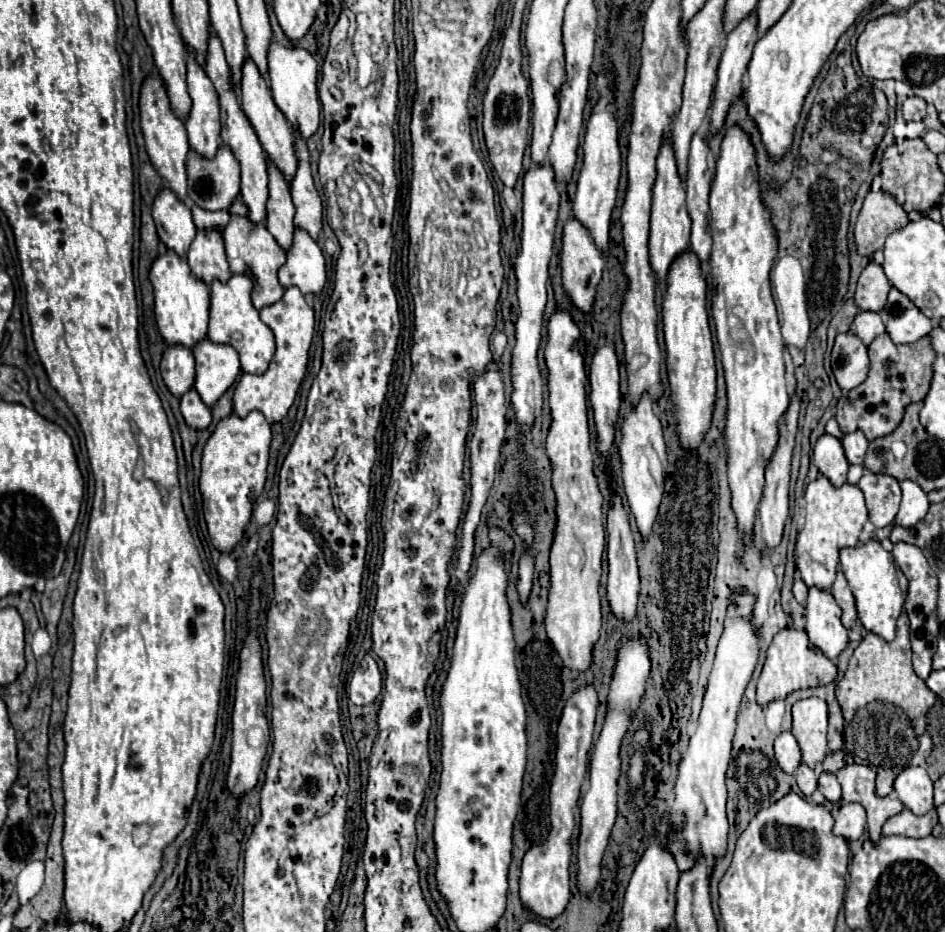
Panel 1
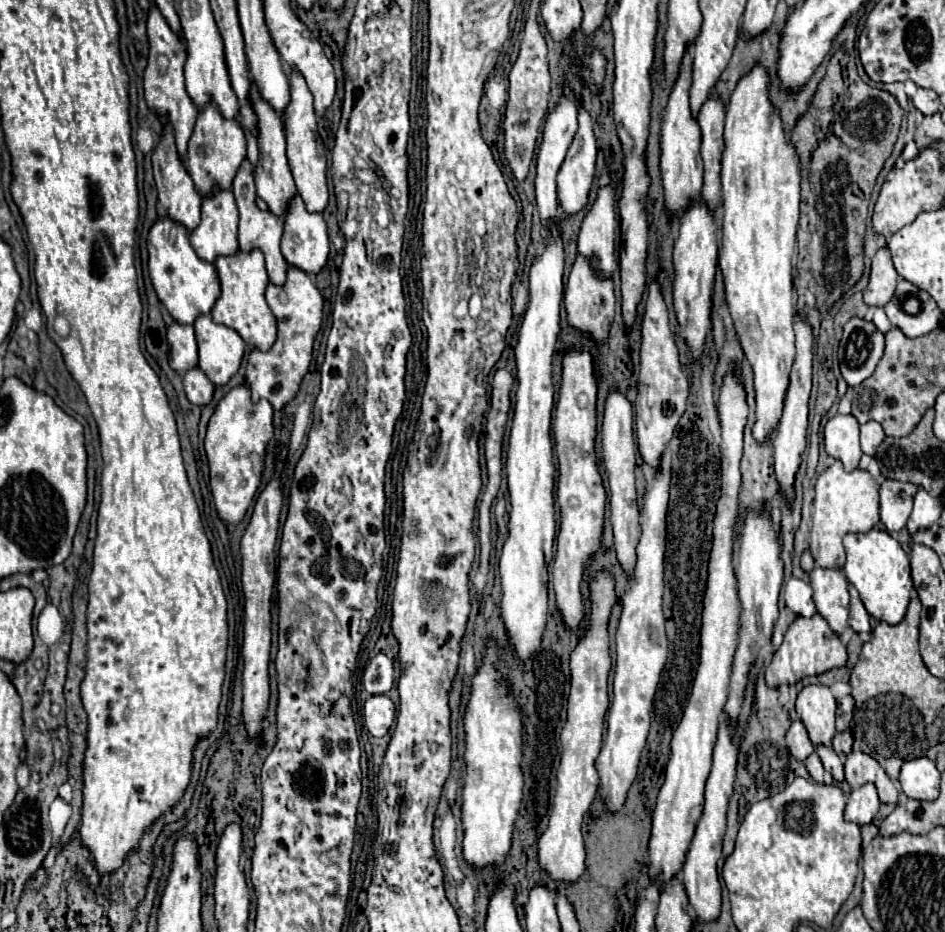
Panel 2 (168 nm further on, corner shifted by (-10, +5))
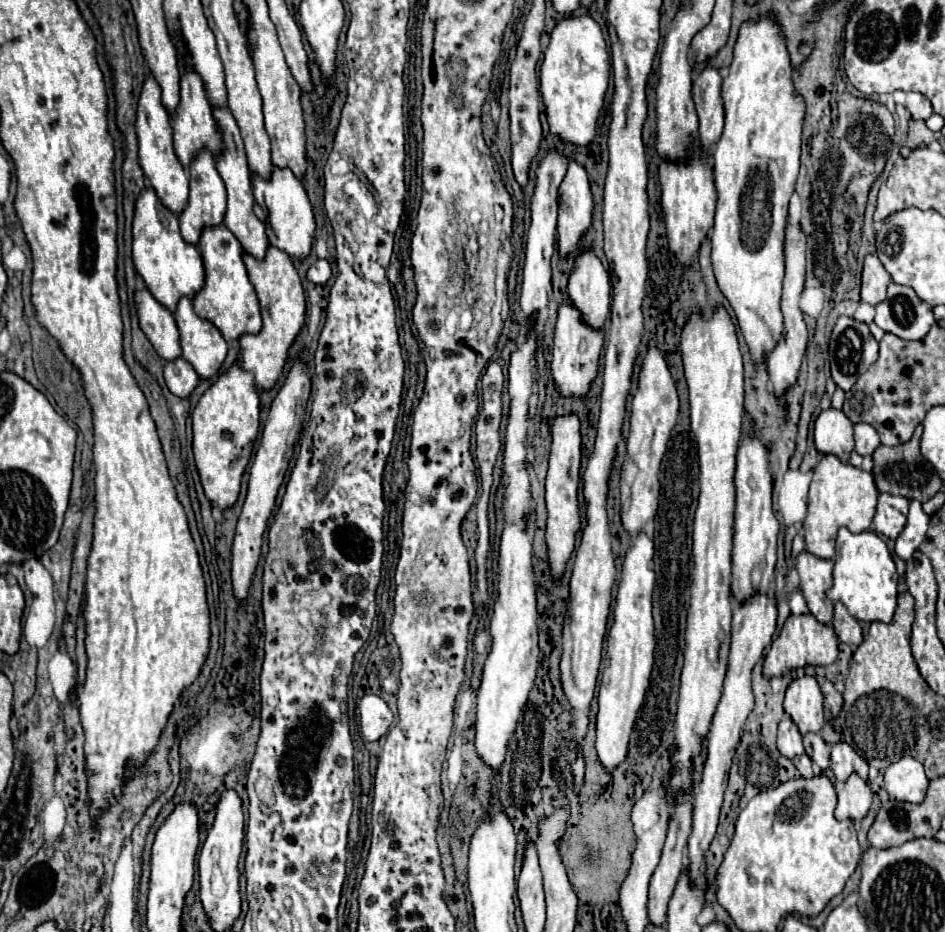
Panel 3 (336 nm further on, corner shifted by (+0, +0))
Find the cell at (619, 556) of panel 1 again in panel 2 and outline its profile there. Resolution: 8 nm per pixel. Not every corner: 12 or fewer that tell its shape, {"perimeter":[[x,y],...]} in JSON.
{"perimeter":[[613,391],[603,419],[611,525],[623,569],[641,535],[633,409]]}

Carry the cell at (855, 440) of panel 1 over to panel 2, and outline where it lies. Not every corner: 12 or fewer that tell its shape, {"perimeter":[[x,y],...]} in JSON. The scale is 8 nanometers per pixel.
{"perimeter":[[877,421],[861,425],[861,449],[875,455],[885,439]]}

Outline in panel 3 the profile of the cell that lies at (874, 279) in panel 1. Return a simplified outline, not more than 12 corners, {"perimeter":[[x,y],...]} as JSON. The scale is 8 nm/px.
{"perimeter":[[877,254],[863,264],[861,302],[871,306],[885,300],[889,272]]}

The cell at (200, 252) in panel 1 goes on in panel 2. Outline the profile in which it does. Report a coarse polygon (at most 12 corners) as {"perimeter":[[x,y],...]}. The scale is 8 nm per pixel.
{"perimeter":[[231,189],[203,197],[191,231],[209,263],[237,253],[237,205]]}

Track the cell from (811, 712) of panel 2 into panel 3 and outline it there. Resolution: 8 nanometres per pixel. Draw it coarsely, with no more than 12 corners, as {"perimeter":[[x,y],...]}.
{"perimeter":[[795,678],[785,712],[801,736],[821,732],[823,694],[815,678]]}

